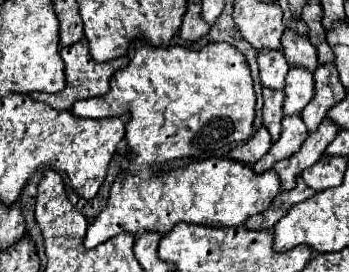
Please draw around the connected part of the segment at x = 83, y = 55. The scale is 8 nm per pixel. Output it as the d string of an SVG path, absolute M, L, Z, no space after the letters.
M85 38L73 46L67 46L67 48L61 48L61 58L65 62L65 76L67 76L67 86L57 92L57 94L43 94L43 92L33 92L31 98L37 100L37 102L47 102L51 108L57 108L57 110L69 110L77 100L81 98L93 98L93 96L103 96L109 92L109 80L111 76L121 68L121 66L127 66L129 64L129 58L127 56L121 56L117 60L111 60L111 62L105 62L105 64L97 64L93 62L89 50L87 50L87 42Z

